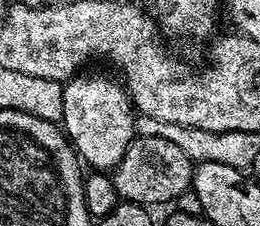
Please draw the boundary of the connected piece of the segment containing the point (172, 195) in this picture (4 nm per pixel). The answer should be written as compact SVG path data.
M137 136L127 152L123 152L123 160L119 160L117 167L111 171L111 177L118 199L140 202L146 207L154 208L160 202L172 203L186 193L192 187L194 169L194 161L170 140L160 139L159 136Z

